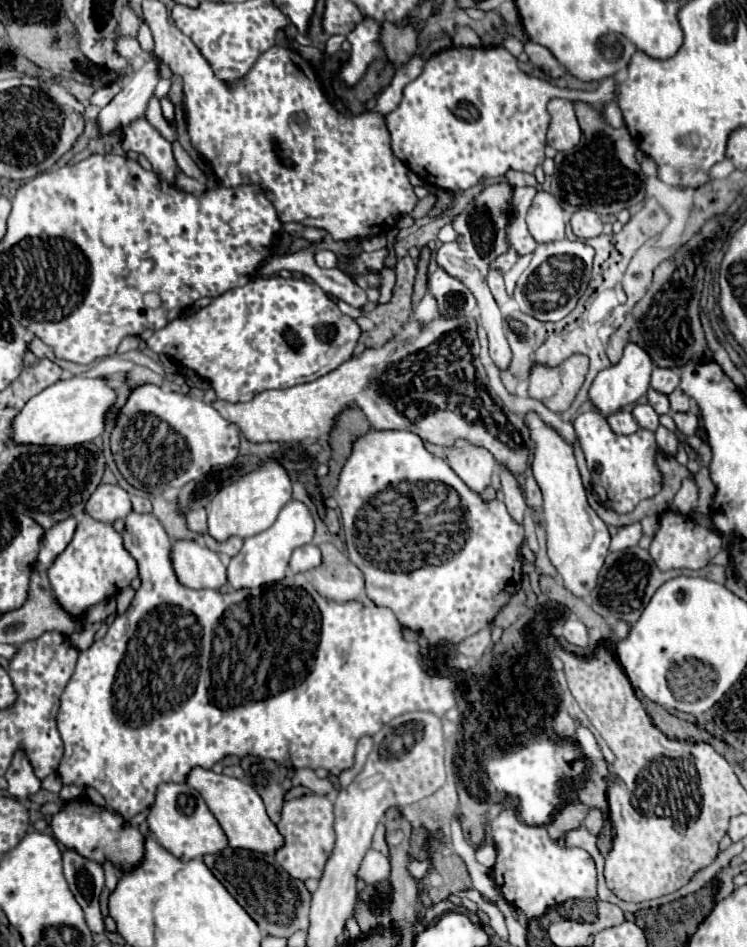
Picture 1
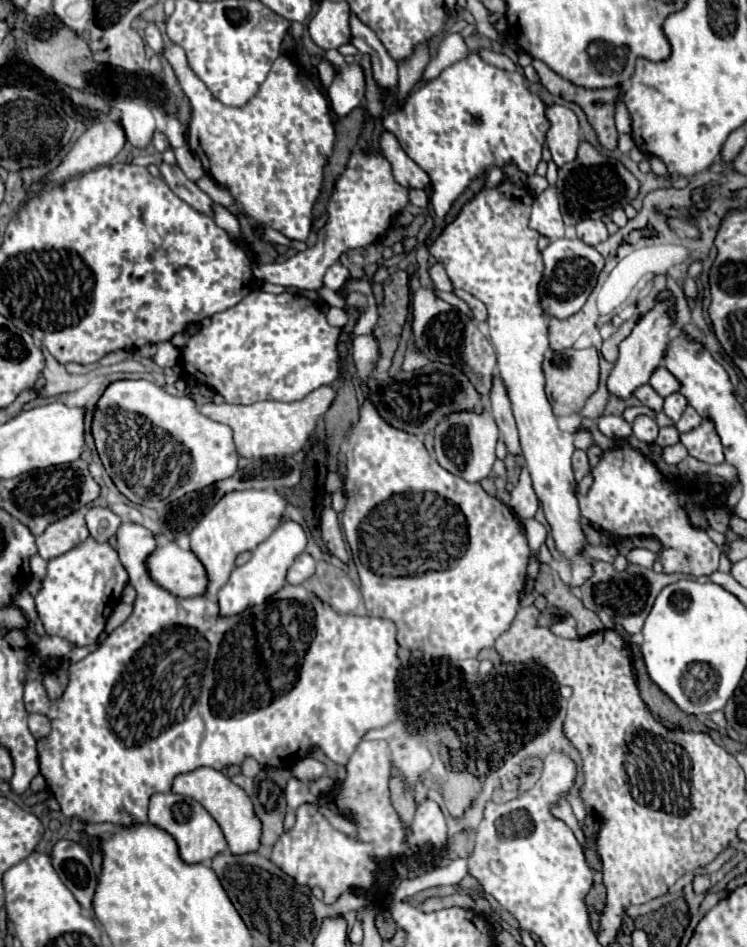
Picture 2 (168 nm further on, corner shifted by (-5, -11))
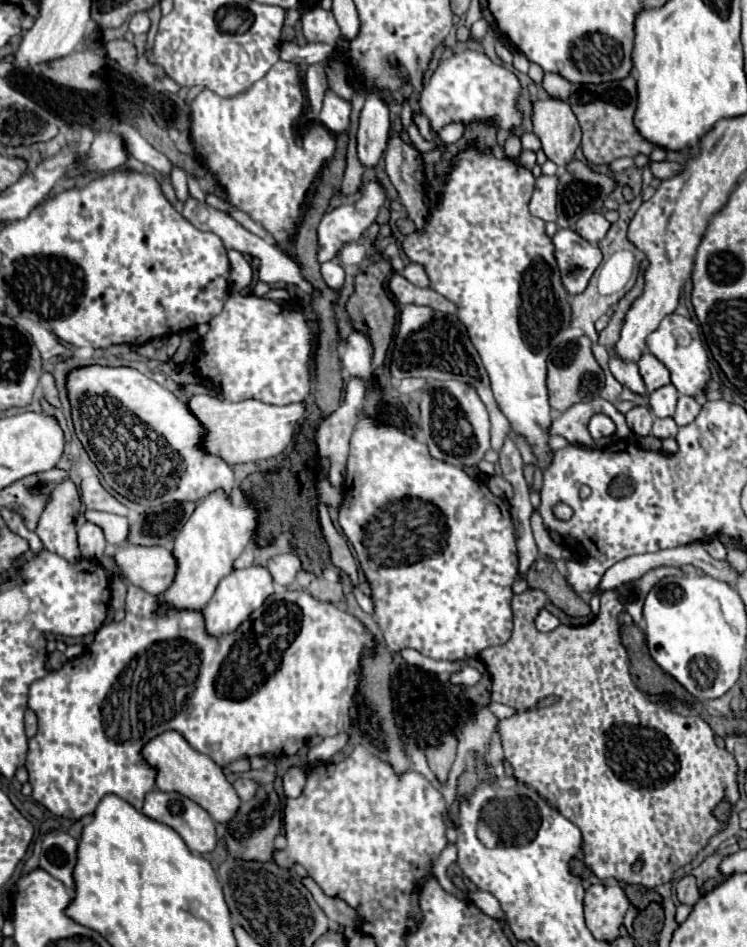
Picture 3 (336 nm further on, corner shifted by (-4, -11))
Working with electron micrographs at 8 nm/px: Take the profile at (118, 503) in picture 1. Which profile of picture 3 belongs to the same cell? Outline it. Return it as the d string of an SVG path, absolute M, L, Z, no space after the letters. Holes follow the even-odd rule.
M85 522L79 528L79 548L81 556L89 560L101 560L105 554L105 536L97 524Z

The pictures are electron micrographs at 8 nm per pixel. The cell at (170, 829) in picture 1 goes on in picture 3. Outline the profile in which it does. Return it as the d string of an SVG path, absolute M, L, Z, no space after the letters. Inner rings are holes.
M151 790L147 796L145 796L145 804L143 804L143 814L157 820L157 822L163 822L167 826L171 826L187 844L187 848L193 852L193 854L207 854L207 852L213 852L215 846L217 846L217 836L215 836L215 822L213 818L199 806L195 804L193 800L177 794L177 792L161 792L161 790Z

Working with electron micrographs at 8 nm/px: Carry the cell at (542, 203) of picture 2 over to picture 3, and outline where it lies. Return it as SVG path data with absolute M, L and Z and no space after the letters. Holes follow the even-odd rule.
M539 176L535 182L535 192L529 204L529 212L543 222L555 222L555 200L557 200L557 178L555 176Z

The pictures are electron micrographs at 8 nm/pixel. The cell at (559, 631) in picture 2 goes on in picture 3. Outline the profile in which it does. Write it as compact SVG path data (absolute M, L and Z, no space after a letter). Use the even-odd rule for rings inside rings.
M541 610L539 616L537 616L537 628L539 628L541 632L551 632L551 630L555 630L559 624L561 624L561 622L559 622L553 614L549 614L547 610Z

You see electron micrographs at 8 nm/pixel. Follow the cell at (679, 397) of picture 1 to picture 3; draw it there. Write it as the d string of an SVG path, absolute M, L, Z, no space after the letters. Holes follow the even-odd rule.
M667 384L653 394L649 394L649 406L655 416L659 418L671 418L675 414L675 404L677 404L677 390L673 384Z

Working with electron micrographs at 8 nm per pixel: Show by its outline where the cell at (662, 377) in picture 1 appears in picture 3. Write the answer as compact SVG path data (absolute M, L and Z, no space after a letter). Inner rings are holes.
M645 352L637 366L639 366L639 372L645 380L645 386L647 386L649 394L655 392L655 388L667 386L671 382L671 376L669 376L667 368L655 356L651 356L651 352Z

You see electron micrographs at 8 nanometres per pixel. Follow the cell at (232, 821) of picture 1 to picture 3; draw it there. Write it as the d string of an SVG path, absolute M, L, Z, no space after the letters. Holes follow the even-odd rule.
M163 732L157 738L153 738L145 748L143 748L145 760L157 768L157 788L163 792L179 792L187 796L189 800L197 802L203 810L211 814L211 818L219 824L227 824L231 816L239 810L241 798L237 796L235 788L227 782L223 770L205 754L193 750L187 740L179 732Z

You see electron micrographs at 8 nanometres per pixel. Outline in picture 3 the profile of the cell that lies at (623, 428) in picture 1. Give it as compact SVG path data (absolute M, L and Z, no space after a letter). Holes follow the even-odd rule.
M595 414L593 418L591 418L591 422L589 422L589 432L591 432L591 436L595 438L595 440L599 440L599 438L603 438L603 436L611 436L611 434L615 434L615 424L613 424L613 420L609 418L609 416L605 416L605 414Z

